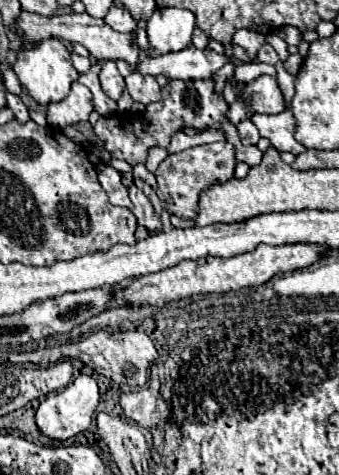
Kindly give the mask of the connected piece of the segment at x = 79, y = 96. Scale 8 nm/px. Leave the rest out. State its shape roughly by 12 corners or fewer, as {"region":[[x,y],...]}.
{"region":[[79,81],[63,101],[47,105],[47,123],[57,129],[87,121],[91,91]]}

